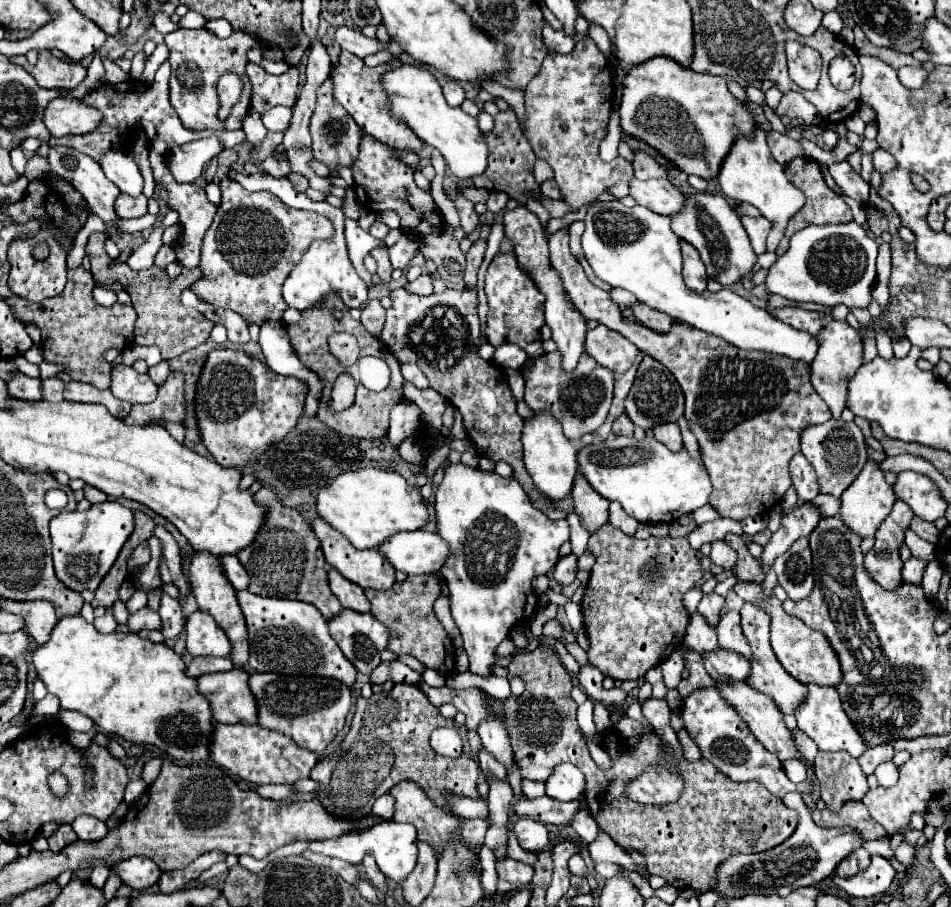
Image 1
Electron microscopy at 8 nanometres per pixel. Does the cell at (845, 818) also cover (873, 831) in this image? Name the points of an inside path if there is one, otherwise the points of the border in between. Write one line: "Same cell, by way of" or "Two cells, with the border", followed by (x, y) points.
Same cell, by way of (859, 823)

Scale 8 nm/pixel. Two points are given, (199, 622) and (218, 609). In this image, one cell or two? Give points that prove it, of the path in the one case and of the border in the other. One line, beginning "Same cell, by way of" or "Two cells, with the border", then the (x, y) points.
Two cells, with the border (200, 610), (212, 616), (216, 624), (222, 628), (224, 634), (228, 637), (231, 644), (229, 657)

